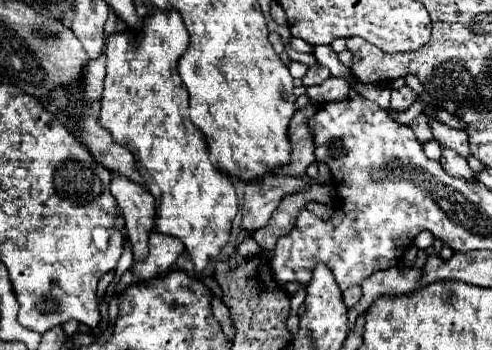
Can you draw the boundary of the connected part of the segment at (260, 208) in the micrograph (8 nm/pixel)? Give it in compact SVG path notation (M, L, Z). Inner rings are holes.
M263 176L261 182L247 184L245 196L243 196L243 220L241 230L257 230L263 228L273 210L279 206L281 198L285 194L295 194L305 188L305 180L297 176Z

